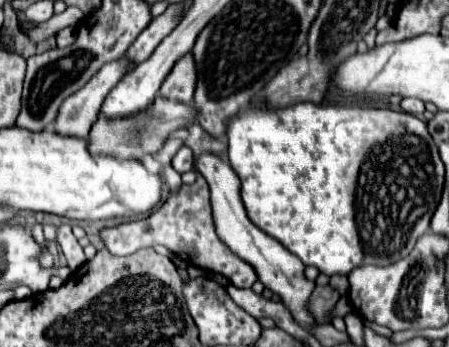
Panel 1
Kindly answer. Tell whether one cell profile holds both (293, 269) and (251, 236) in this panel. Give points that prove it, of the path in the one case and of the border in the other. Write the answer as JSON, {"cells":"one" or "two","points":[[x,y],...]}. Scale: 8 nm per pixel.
{"cells":"one","points":[[269,254]]}

